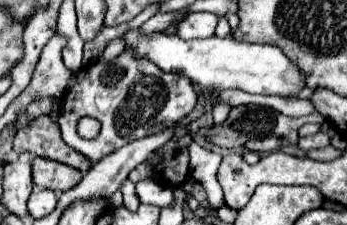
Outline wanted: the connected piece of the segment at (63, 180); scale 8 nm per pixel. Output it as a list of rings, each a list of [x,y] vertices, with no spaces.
[[[35,157],[33,159],[33,183],[41,189],[53,189],[57,193],[69,191],[81,179],[81,173],[73,167],[61,165],[53,159]]]

